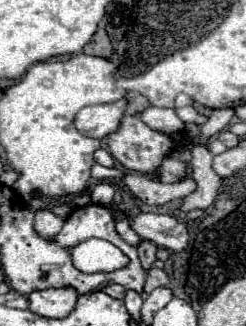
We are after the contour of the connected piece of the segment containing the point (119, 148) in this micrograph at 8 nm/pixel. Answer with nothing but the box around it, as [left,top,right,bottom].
[108,116,188,178]

